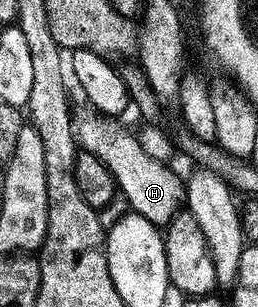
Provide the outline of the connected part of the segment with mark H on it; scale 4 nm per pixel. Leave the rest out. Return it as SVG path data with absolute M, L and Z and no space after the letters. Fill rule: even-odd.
M92 116L76 123L76 136L84 153L94 154L115 176L120 193L132 213L143 216L155 227L165 228L182 213L186 205L186 183L166 163L153 160L143 150L140 137L116 126L113 122L105 122L104 117Z

